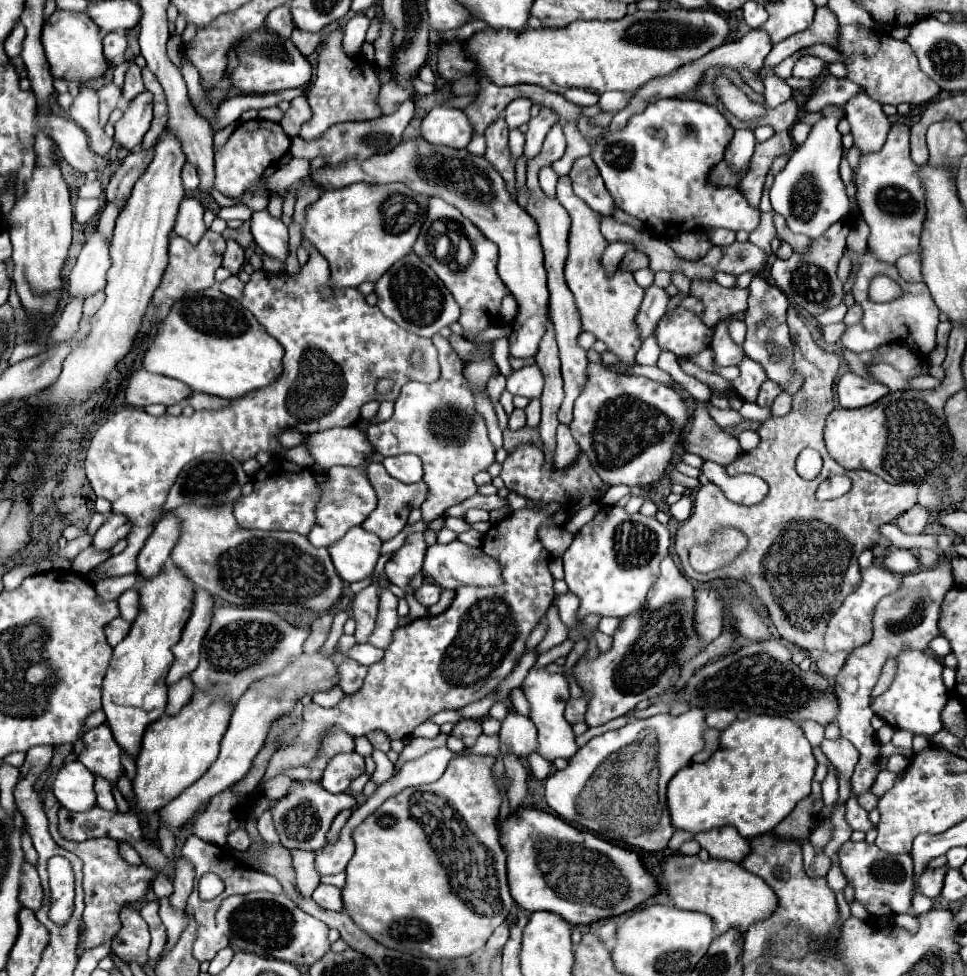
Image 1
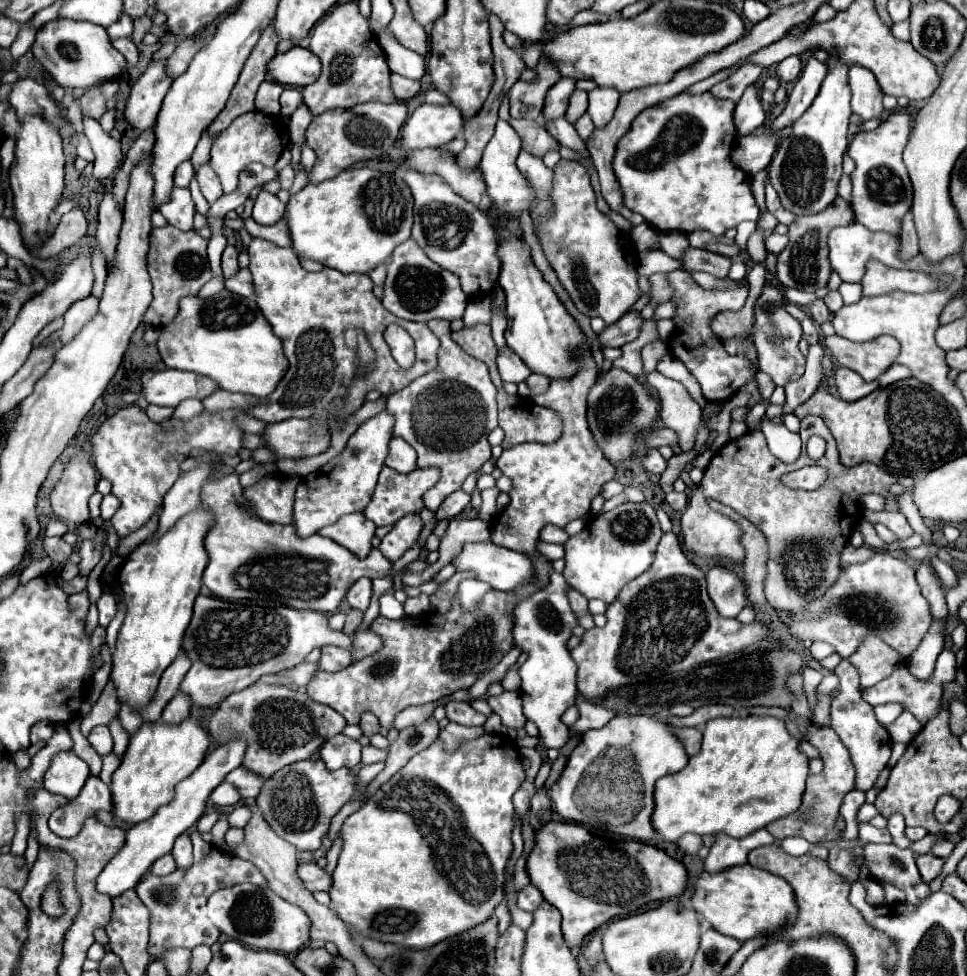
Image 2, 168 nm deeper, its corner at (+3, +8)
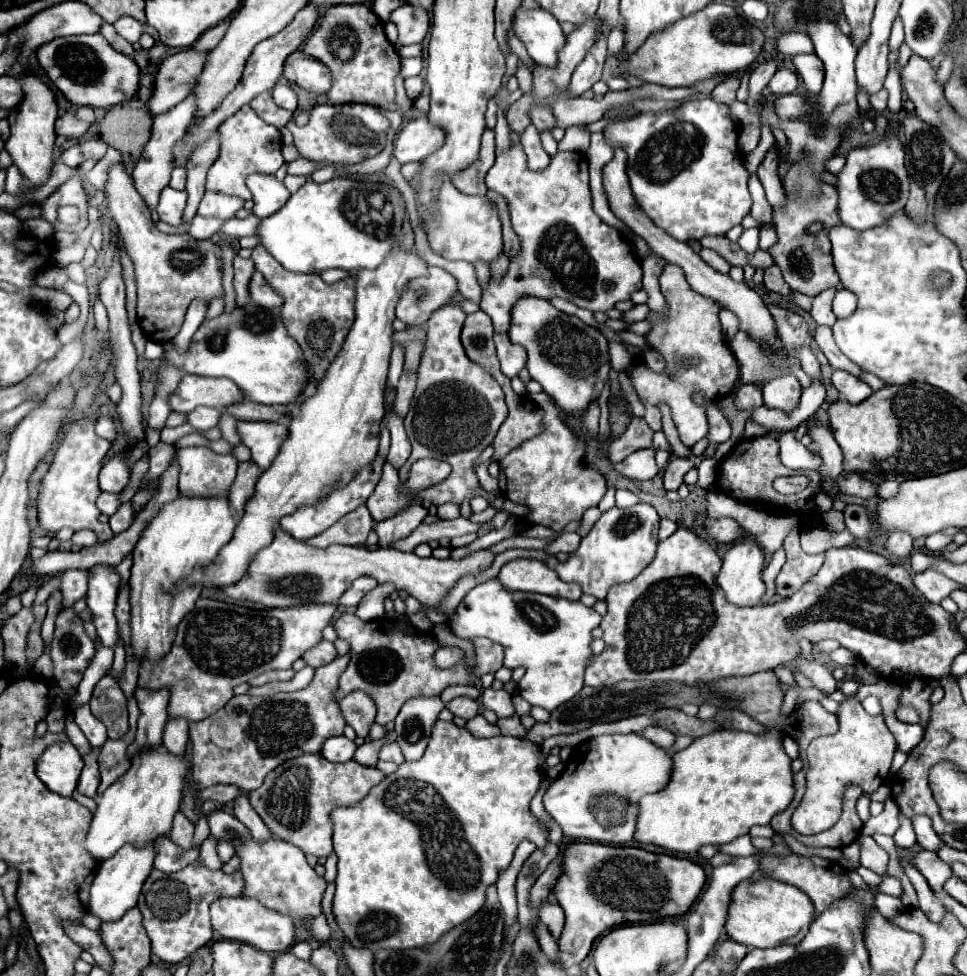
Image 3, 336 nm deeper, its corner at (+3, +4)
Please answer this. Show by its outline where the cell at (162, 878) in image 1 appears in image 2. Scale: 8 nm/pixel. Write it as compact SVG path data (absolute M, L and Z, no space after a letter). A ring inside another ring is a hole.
M166 854L166 856L158 858L158 860L152 864L152 868L150 868L150 872L152 872L154 876L168 876L168 874L172 874L174 870L176 870L176 864L174 864L172 854Z

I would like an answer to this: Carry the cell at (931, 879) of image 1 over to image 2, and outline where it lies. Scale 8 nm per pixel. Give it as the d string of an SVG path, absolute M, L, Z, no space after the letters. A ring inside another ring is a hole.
M922 854L922 856L916 856L916 864L918 864L918 870L920 870L920 876L926 884L930 884L940 872L942 872L942 866L944 866L944 860L942 858L936 858L934 854Z

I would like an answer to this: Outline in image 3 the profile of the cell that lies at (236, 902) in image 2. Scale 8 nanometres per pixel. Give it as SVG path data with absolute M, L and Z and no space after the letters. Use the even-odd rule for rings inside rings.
M236 896L236 898L218 898L210 904L212 928L226 940L246 942L264 952L286 952L296 940L296 926L292 918L264 908L256 898Z

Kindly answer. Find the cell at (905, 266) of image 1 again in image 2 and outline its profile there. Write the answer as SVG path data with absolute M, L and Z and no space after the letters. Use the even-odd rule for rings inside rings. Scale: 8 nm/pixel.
M908 212L902 220L902 234L900 234L900 258L908 260L918 254L918 236L912 222L912 212Z

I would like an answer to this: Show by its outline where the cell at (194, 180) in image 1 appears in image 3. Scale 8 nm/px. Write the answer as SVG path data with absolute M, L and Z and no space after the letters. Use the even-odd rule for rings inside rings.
M184 166L172 170L170 186L172 186L174 190L184 190L184 186L186 186L186 168L184 168Z

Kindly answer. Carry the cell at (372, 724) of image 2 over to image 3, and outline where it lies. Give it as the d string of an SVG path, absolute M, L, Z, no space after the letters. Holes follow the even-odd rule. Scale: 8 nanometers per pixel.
M364 692L346 694L340 700L340 710L344 714L346 724L350 724L358 736L366 738L370 724L374 722L376 716L376 704L372 702L372 698Z

